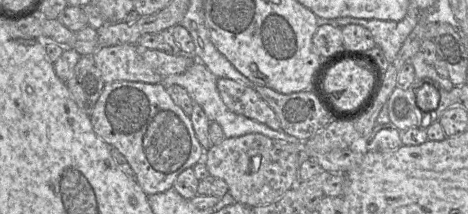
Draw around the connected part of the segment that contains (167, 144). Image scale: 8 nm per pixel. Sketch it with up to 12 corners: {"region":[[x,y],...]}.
{"region":[[105,83],[90,118],[147,195],[205,155],[161,83]]}

